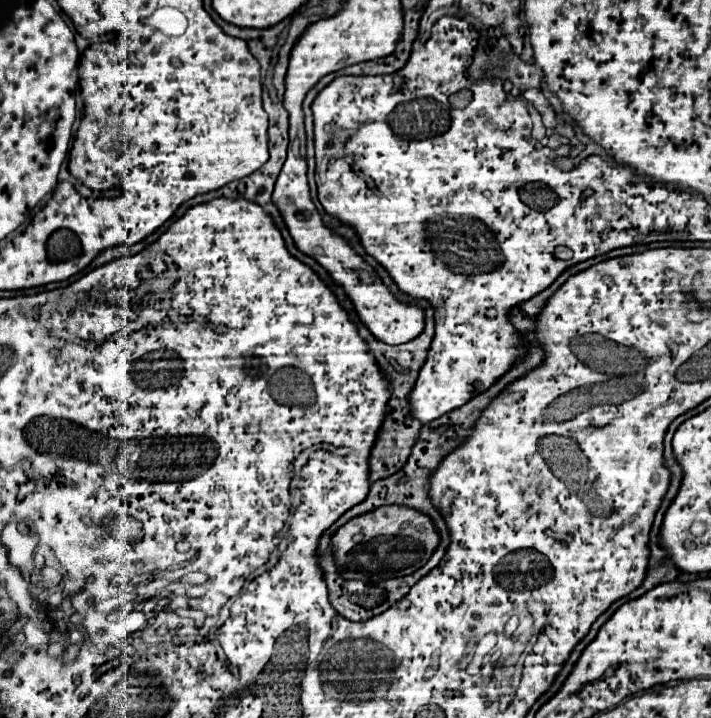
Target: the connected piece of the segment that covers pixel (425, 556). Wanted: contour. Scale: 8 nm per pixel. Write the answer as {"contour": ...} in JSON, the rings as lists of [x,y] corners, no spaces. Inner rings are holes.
{"contour":[[[380,506],[368,514],[346,522],[334,536],[336,562],[346,580],[380,582],[400,578],[422,568],[440,544],[440,534],[432,518],[408,506]]]}

